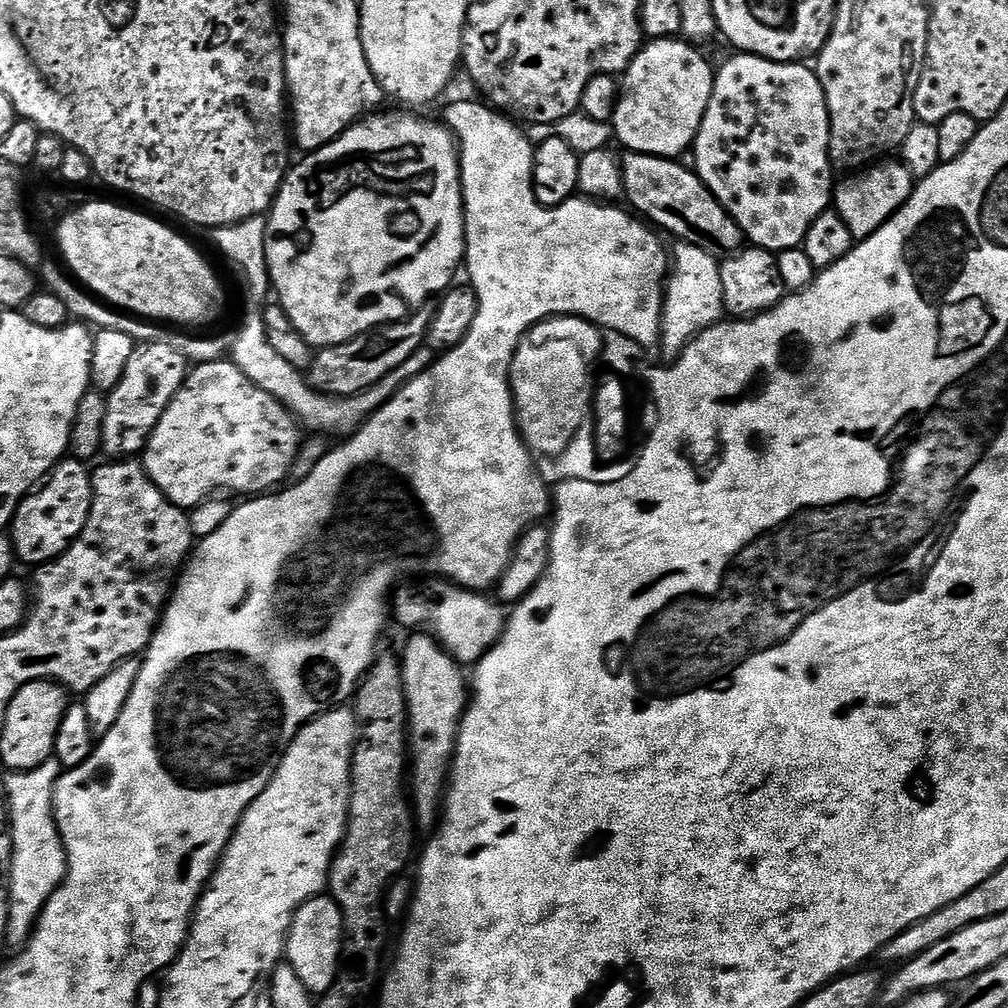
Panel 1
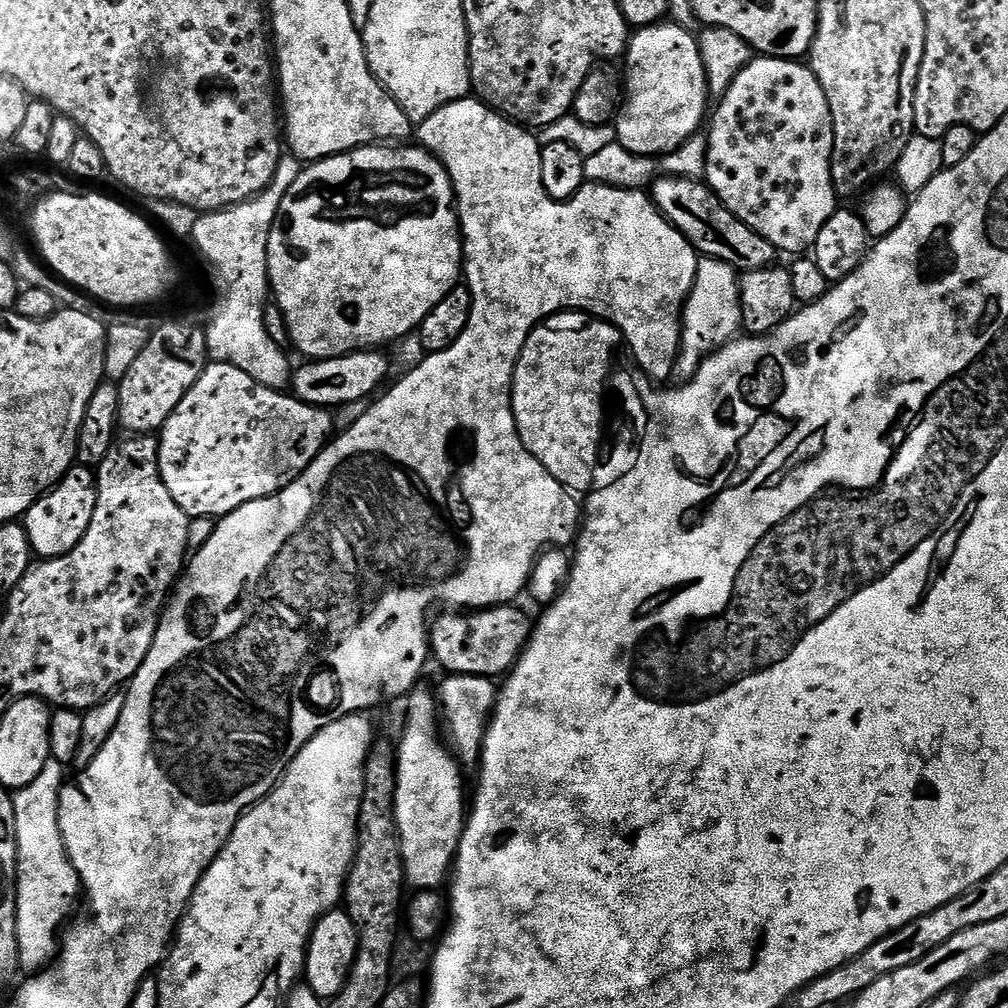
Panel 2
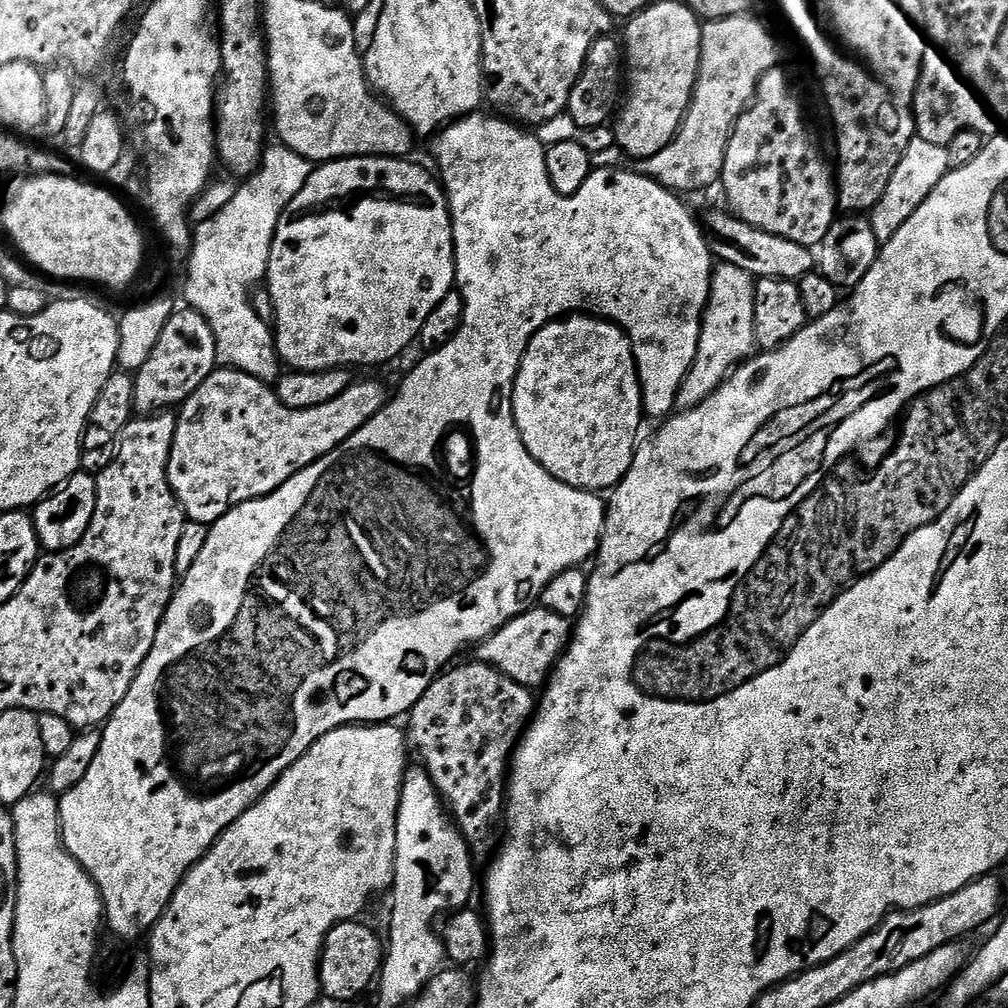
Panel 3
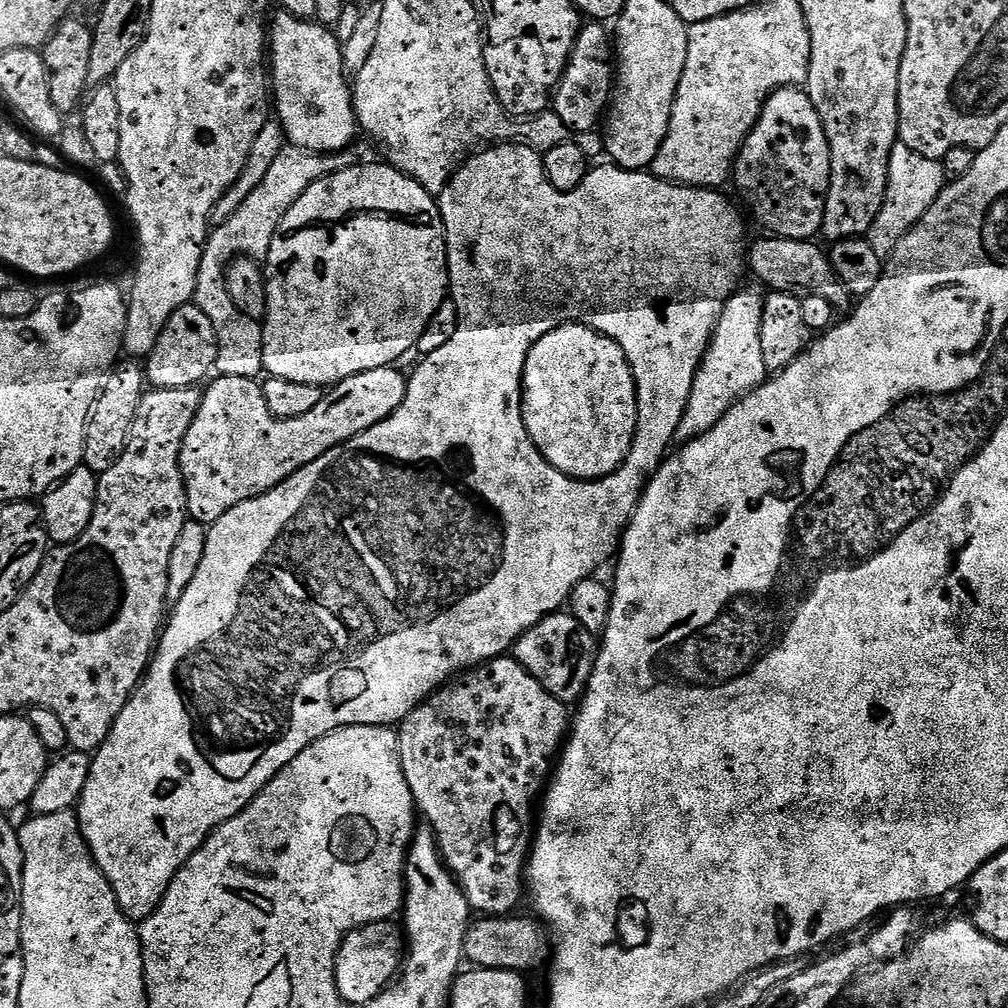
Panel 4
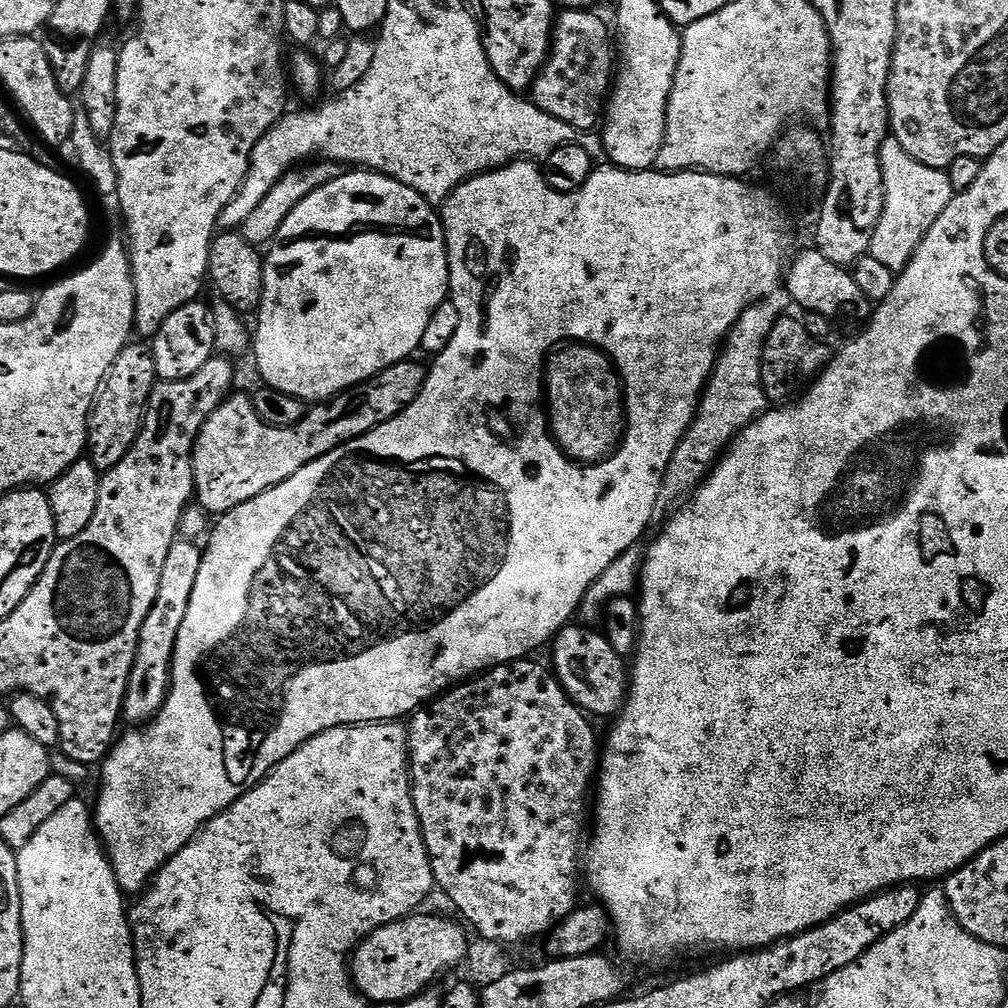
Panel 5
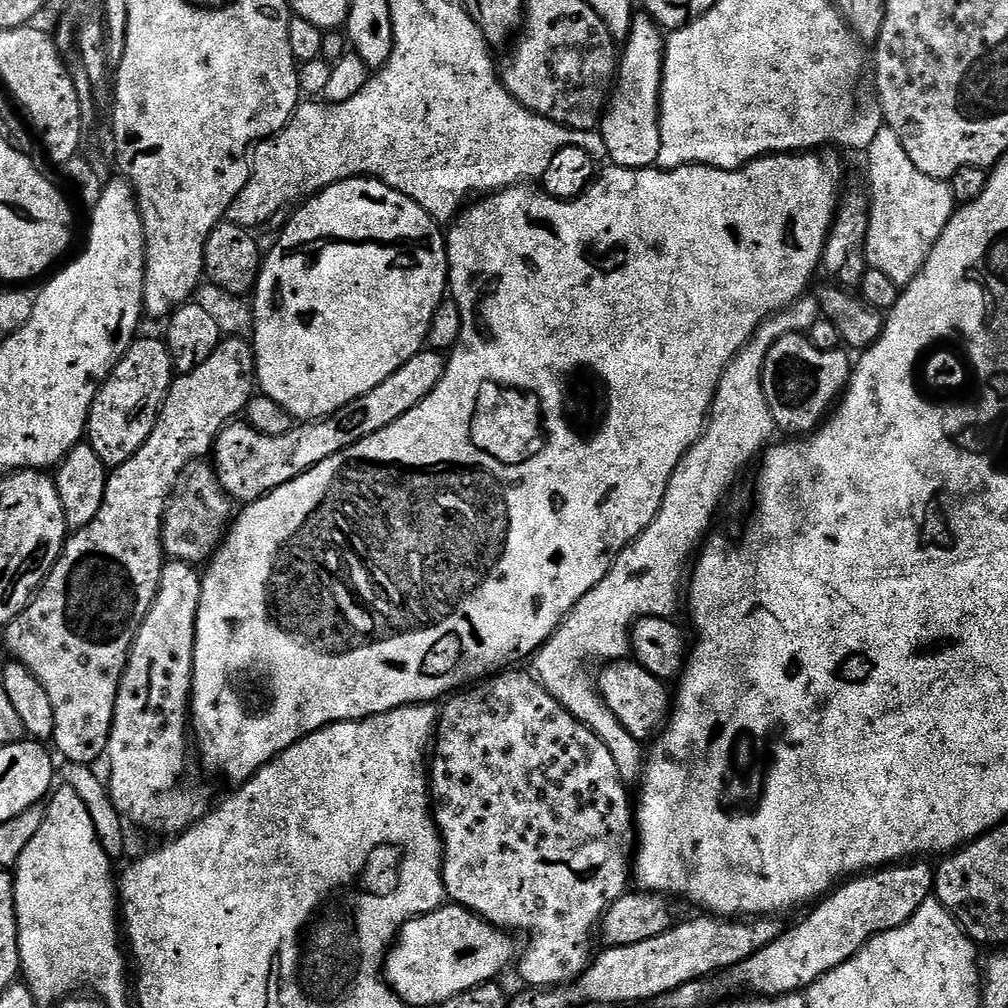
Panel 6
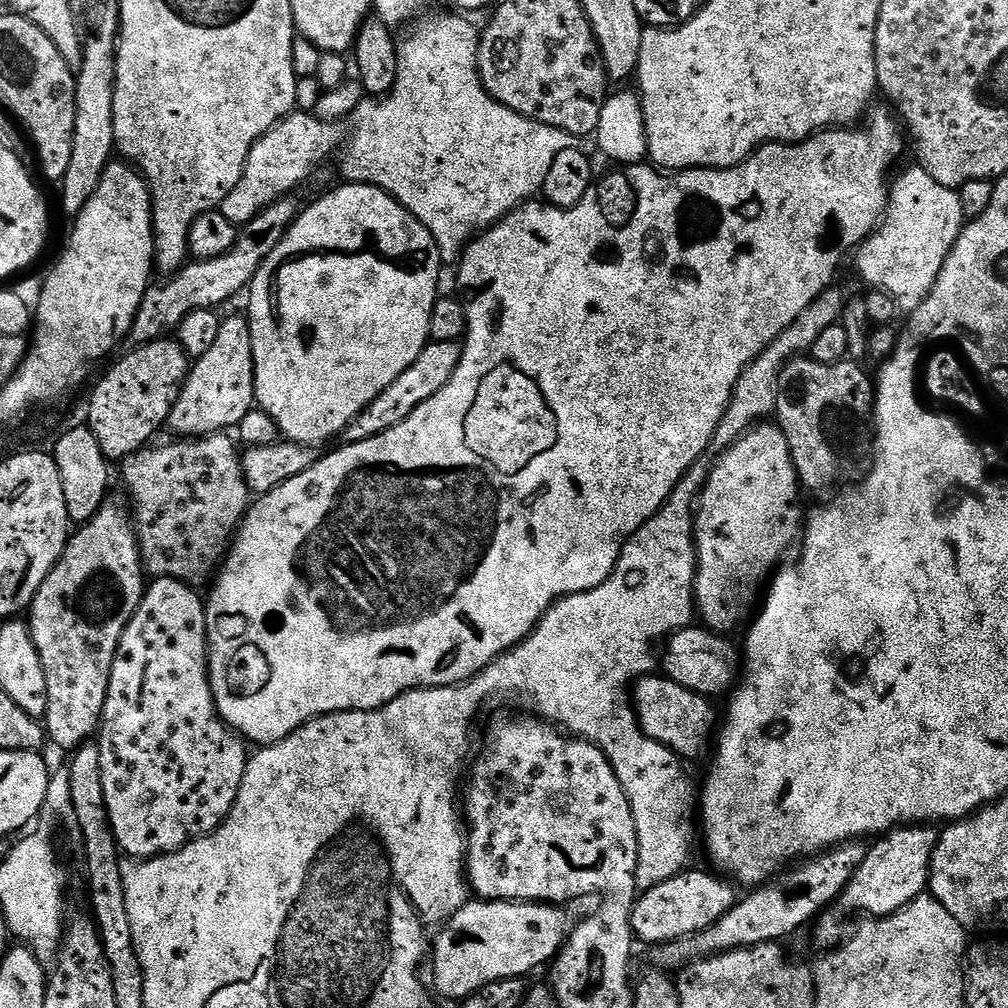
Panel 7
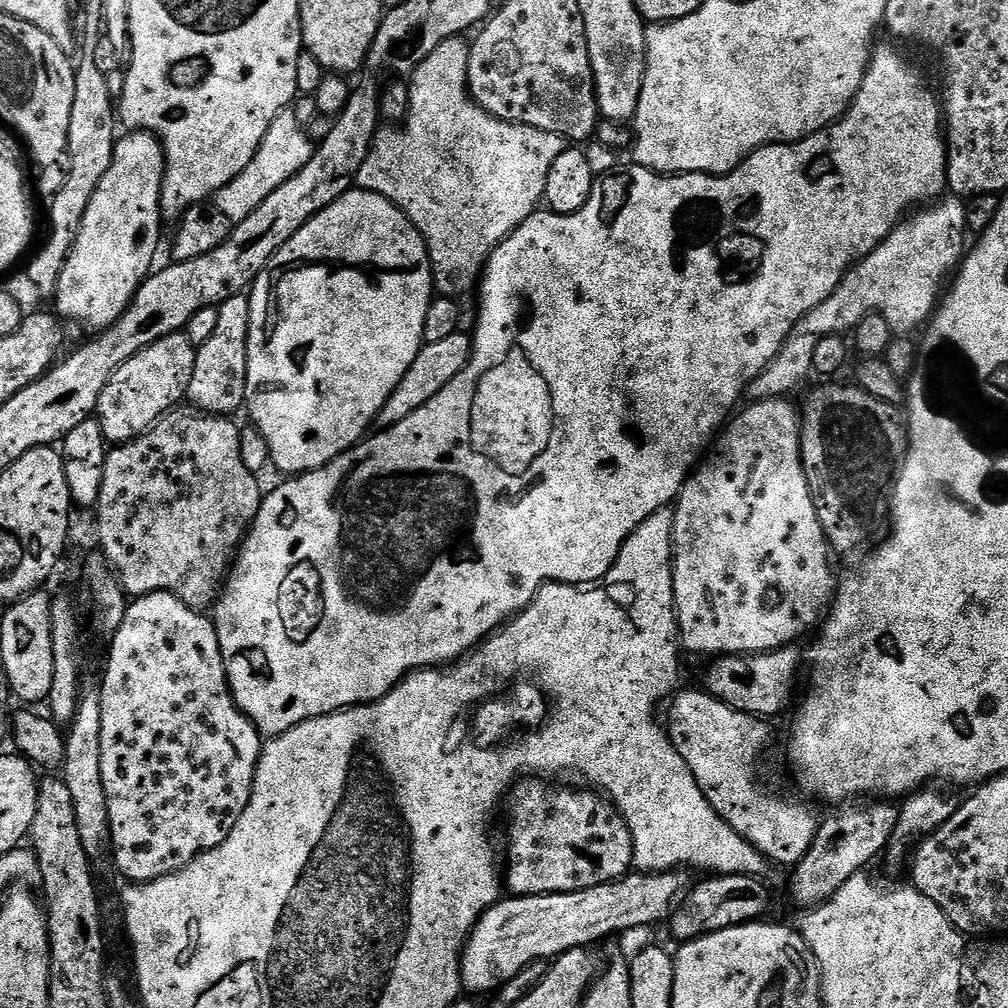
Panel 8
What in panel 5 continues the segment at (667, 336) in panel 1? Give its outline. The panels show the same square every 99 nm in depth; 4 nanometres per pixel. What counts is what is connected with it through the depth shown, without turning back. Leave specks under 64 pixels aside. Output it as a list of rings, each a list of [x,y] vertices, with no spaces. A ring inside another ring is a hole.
[[[777,290],[750,306],[738,318],[720,349],[711,378],[704,385],[704,394],[700,397],[696,417],[686,430],[682,442],[678,442],[674,458],[670,458],[670,466],[666,466],[663,490],[665,497],[680,496],[683,492],[688,494],[699,488],[707,480],[709,472],[715,468],[716,461],[724,455],[728,445],[739,436],[740,431],[764,415],[770,404],[764,397],[764,388],[760,384],[764,343],[770,330],[774,330],[776,323],[792,307],[788,291]]]

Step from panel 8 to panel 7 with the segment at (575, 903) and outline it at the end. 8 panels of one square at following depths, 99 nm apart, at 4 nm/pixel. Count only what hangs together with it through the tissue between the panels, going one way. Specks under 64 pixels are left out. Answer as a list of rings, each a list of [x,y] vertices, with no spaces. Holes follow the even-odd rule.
[[[469,899],[430,944],[432,984],[437,997],[463,1002],[499,980],[519,980],[535,968],[551,965],[574,927],[569,909],[554,904]]]

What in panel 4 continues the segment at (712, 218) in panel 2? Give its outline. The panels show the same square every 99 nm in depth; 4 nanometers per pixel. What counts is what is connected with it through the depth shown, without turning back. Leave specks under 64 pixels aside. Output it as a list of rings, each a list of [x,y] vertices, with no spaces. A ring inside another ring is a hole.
[[[769,235],[768,240],[760,240],[751,245],[746,256],[746,264],[757,281],[765,289],[773,292],[791,292],[793,294],[811,294],[831,300],[840,306],[850,300],[844,285],[836,279],[832,271],[832,262],[827,251],[824,252],[812,240],[787,240],[781,236]]]

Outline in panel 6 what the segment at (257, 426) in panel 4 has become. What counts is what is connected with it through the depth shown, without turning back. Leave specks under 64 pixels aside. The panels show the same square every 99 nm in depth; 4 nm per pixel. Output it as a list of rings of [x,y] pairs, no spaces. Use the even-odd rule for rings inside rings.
[[[422,350],[410,362],[406,362],[382,386],[374,386],[370,394],[362,394],[354,402],[342,406],[332,416],[315,422],[304,422],[293,426],[281,436],[267,436],[254,430],[247,422],[233,422],[216,436],[214,445],[214,467],[216,477],[225,494],[233,501],[251,502],[260,500],[278,486],[309,472],[318,462],[346,450],[354,442],[374,435],[378,430],[390,426],[402,414],[414,410],[438,386],[444,373],[446,360],[441,353]]]

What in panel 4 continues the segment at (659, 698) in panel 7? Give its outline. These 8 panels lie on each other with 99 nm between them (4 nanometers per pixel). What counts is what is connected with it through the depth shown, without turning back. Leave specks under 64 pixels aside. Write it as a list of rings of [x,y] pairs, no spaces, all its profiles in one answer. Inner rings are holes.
[[[561,610],[539,620],[534,627],[526,630],[516,639],[514,659],[520,663],[554,698],[572,706],[581,699],[588,683],[592,668],[596,664],[598,651],[597,637],[578,618]]]

